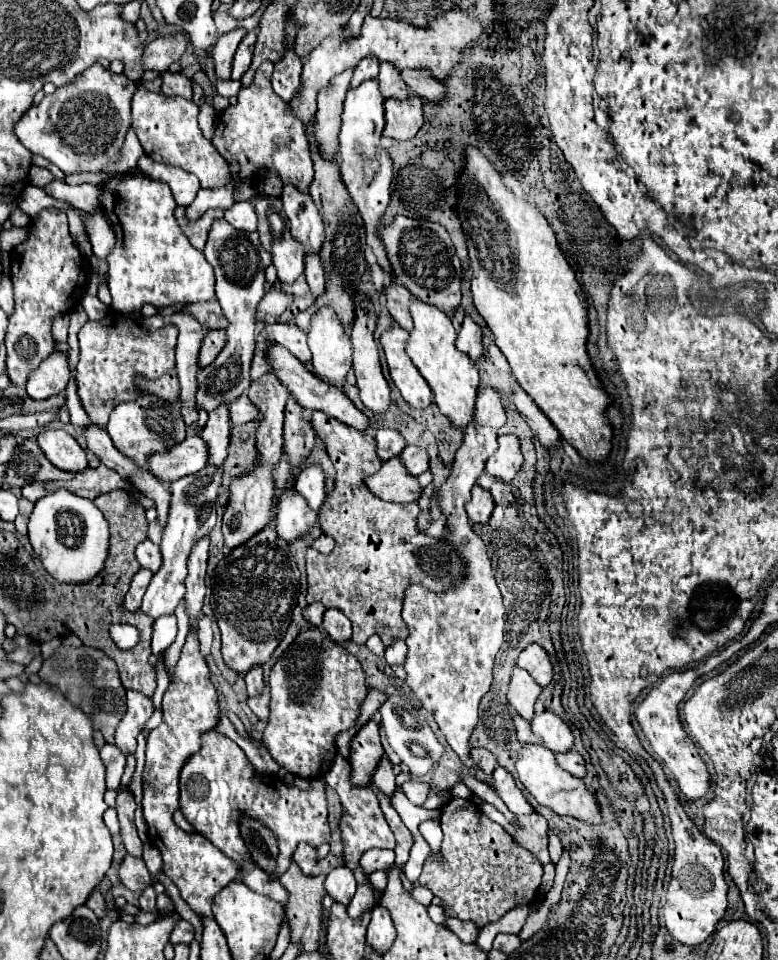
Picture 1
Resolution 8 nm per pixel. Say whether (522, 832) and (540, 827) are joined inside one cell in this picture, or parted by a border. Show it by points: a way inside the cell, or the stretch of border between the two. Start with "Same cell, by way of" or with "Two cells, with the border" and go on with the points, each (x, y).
Same cell, by way of (531, 833)

